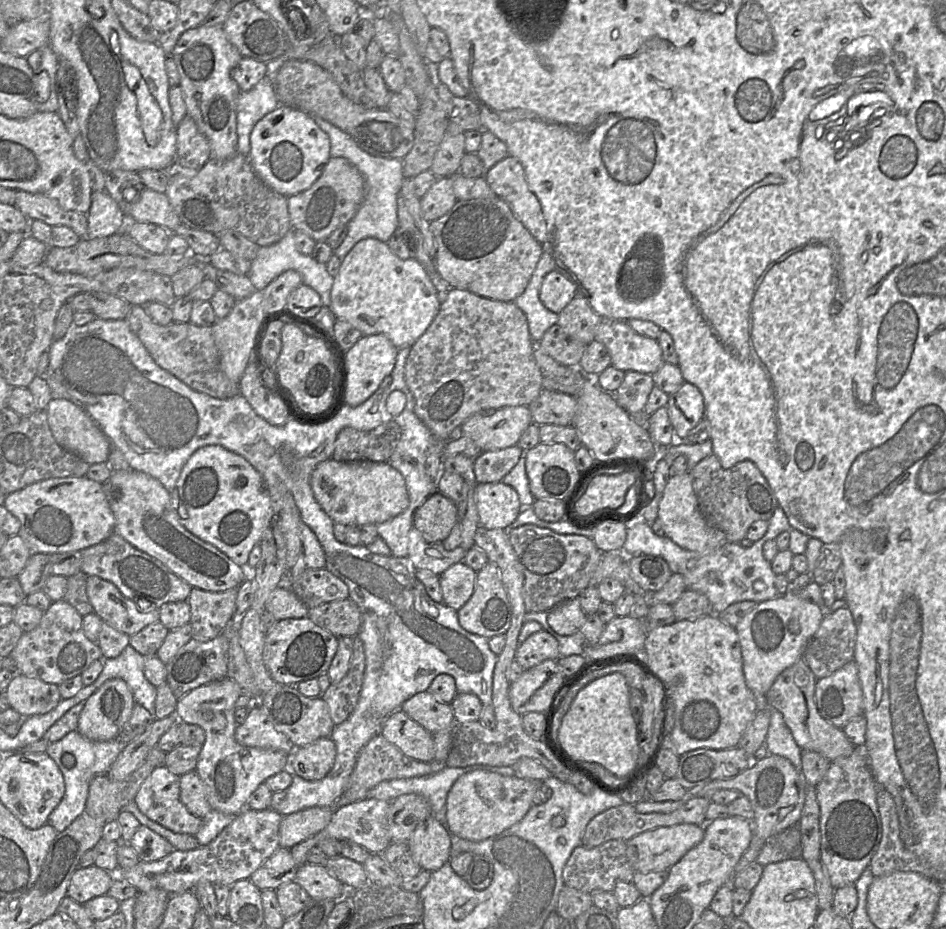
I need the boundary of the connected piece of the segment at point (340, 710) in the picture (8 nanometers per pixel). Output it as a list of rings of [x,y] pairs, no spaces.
[[[353,637],[353,653],[347,674],[338,683],[332,683],[321,698],[329,707],[335,725],[344,722],[354,711],[362,689],[365,674],[365,653],[362,641]]]

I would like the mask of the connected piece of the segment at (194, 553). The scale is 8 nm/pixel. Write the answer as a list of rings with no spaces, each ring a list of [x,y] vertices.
[[[136,470],[112,471],[103,490],[115,518],[114,532],[135,548],[166,565],[193,587],[210,592],[238,588],[250,575],[214,545],[188,531],[179,521],[170,492],[155,478]]]

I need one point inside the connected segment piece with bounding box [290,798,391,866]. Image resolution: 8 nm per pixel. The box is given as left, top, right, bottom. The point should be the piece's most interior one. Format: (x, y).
(365, 823)

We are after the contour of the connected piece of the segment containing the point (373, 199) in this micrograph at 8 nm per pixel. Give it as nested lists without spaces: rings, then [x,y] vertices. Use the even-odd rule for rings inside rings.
[[[312,116],[315,123],[329,136],[330,139],[330,156],[344,157],[349,160],[362,174],[365,180],[364,198],[353,216],[347,223],[348,232],[338,248],[334,249],[333,254],[343,259],[352,247],[364,238],[377,238],[387,242],[399,226],[397,217],[397,197],[400,193],[403,176],[403,159],[385,158],[371,155],[362,150],[352,139],[352,137],[324,120],[319,116]]]

